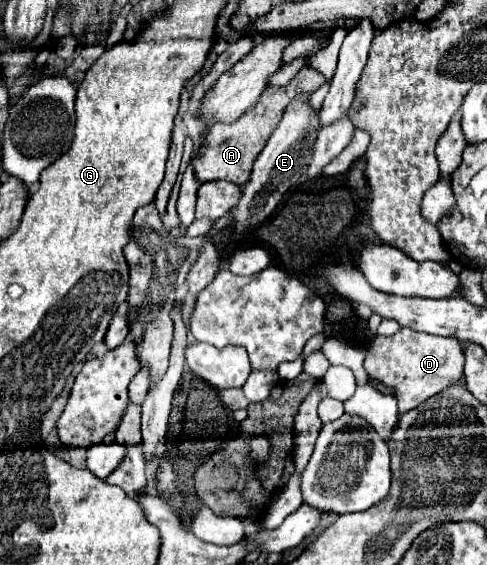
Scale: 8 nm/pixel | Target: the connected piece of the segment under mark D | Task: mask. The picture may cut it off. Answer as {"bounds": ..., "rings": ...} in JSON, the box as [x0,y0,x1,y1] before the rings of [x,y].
{"bounds":[365,328,465,414],"rings":[[[401,328],[393,336],[377,336],[365,358],[367,374],[373,380],[395,388],[401,414],[417,408],[421,402],[443,392],[447,386],[461,384],[465,378],[463,364],[465,352],[457,338],[431,336],[425,332],[415,332],[413,328]]]}

